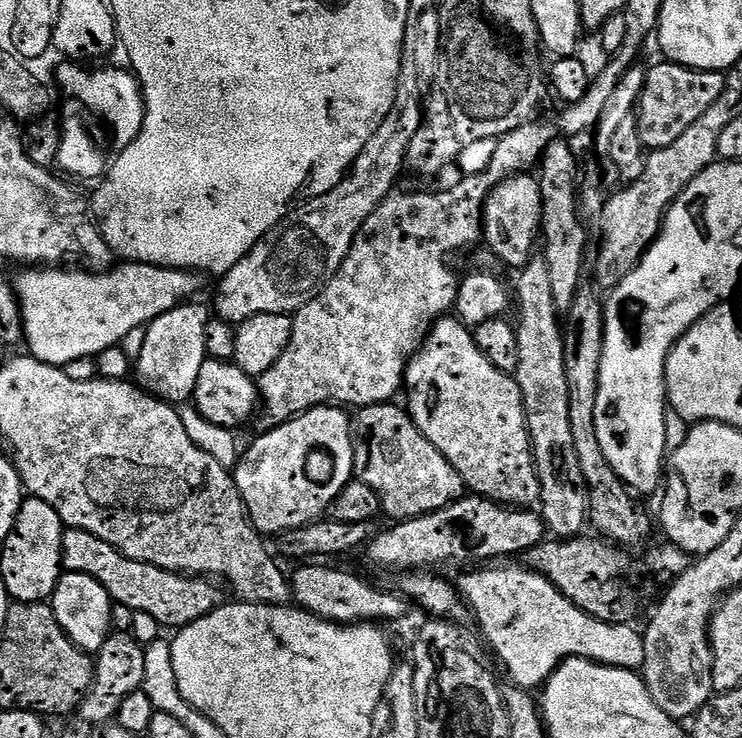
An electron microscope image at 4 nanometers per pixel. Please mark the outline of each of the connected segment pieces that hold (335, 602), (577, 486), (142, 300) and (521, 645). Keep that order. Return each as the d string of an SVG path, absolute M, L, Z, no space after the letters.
M308 562L299 565L294 574L291 573L293 601L303 610L332 623L355 624L400 620L410 609L409 601L403 595L382 592L356 574L322 564L325 563Z
M543 258L532 259L519 269L514 284L514 304L520 307L520 324L515 325L518 338L518 370L514 373L522 390L528 437L532 439L532 457L540 483L538 511L553 537L570 540L589 527L588 483L574 450L574 430L570 430L570 390L564 357L562 313L554 306L550 270Z
M120 262L106 272L65 270L60 266L28 266L14 276L16 298L24 319L24 340L35 360L63 366L74 358L97 357L107 348L115 348L130 330L147 326L167 311L191 301L204 288L205 277L183 268L159 268L153 264Z
M518 565L517 566L504 566L502 568L492 568L496 566L486 566L484 570L478 572L472 572L464 575L460 580L457 579L456 585L460 591L461 599L468 605L469 609L473 612L474 618L480 622L479 631L483 636L483 639L487 642L489 649L500 658L503 666L506 668L511 680L509 680L515 687L520 687L525 690L534 690L541 687L550 676L553 675L557 666L560 665L564 659L572 659L573 656L582 657L585 660L592 660L597 664L610 665L612 668L624 668L632 671L641 671L645 664L646 652L645 642L641 631L630 624L608 624L604 620L596 619L588 613L582 611L582 609L574 606L563 594L549 582L544 576L539 575L536 572L532 572L527 568Z

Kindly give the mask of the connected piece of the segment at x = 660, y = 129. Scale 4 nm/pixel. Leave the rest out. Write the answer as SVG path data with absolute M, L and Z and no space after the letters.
M663 62L647 69L644 78L644 89L640 95L638 111L635 113L638 130L642 134L645 149L655 150L670 146L670 142L678 142L687 128L694 126L714 102L718 102L718 94L722 94L724 72L711 72L687 68L681 64Z

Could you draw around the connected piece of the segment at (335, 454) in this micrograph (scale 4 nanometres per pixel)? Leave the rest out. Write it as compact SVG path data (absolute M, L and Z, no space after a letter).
M340 406L311 408L269 432L260 432L257 440L243 449L239 463L234 468L236 485L242 494L244 509L252 526L261 534L283 534L292 528L313 523L331 509L334 498L354 479L354 446L352 445L352 420Z

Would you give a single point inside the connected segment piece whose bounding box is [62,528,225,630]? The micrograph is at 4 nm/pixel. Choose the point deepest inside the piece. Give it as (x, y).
(173, 599)

